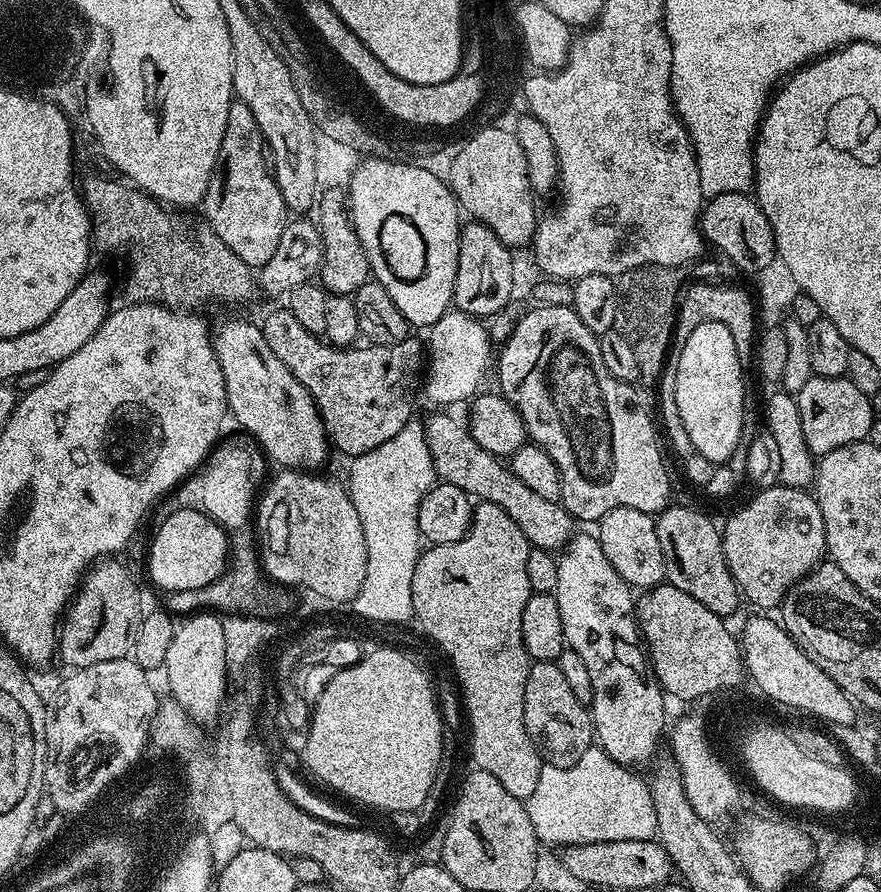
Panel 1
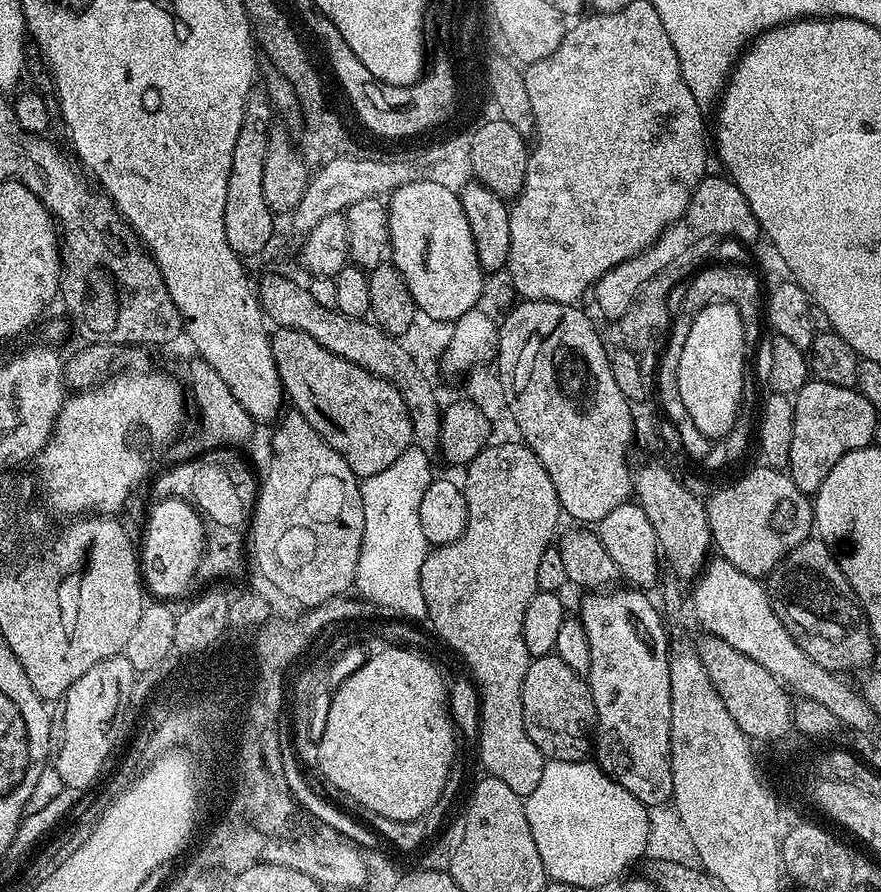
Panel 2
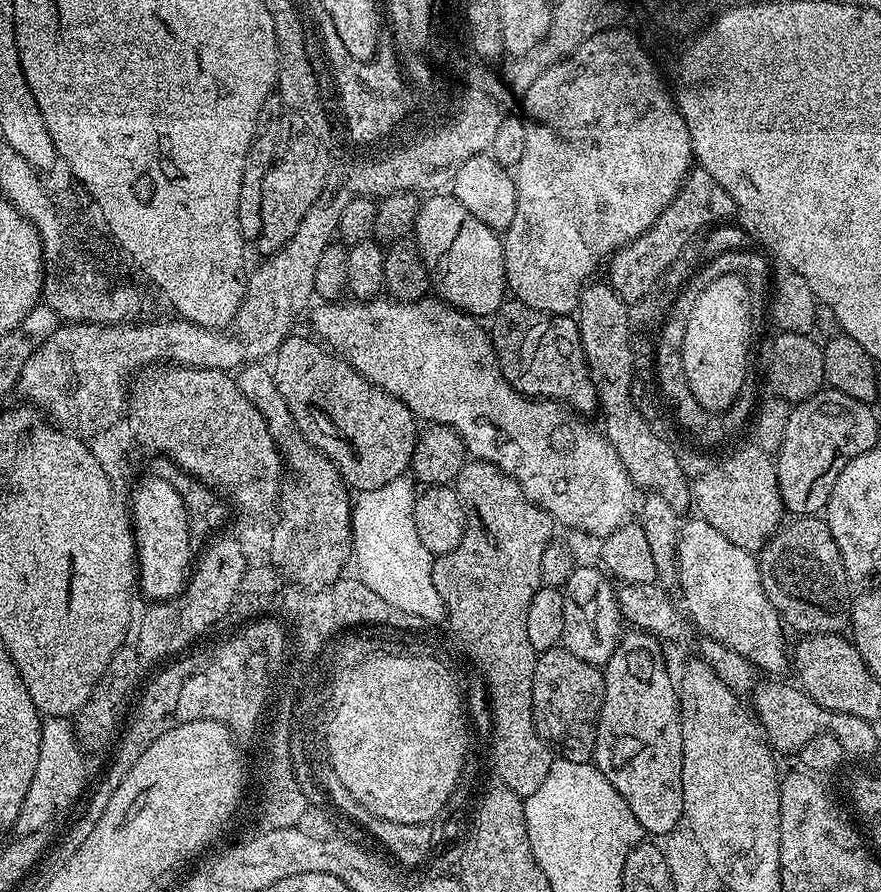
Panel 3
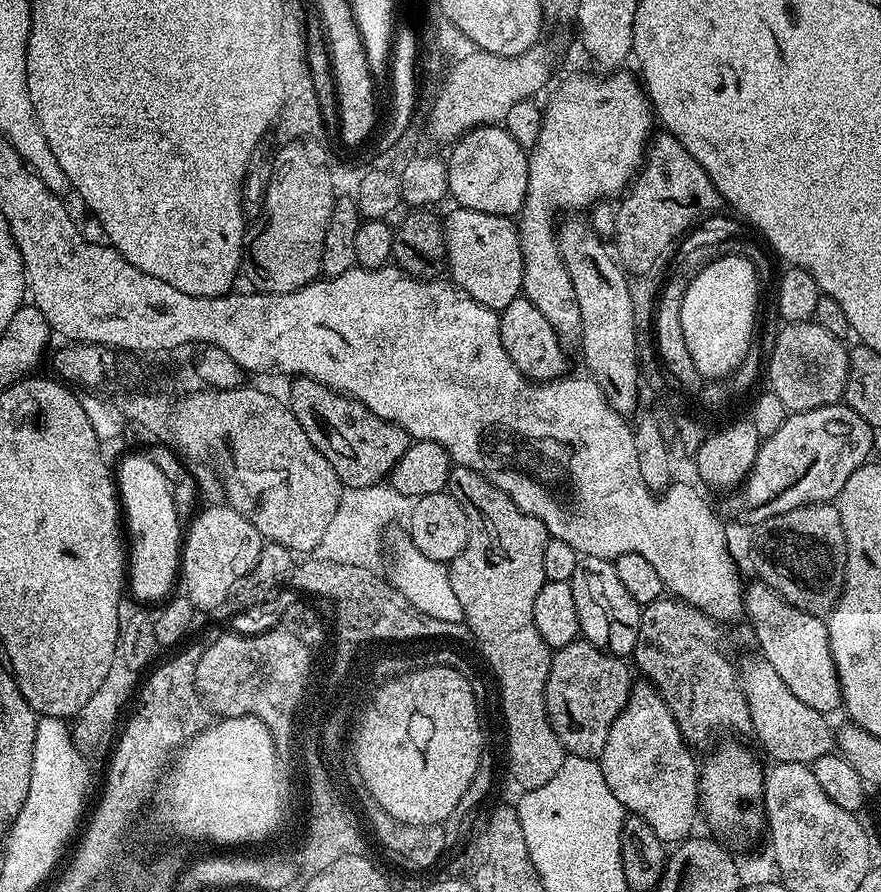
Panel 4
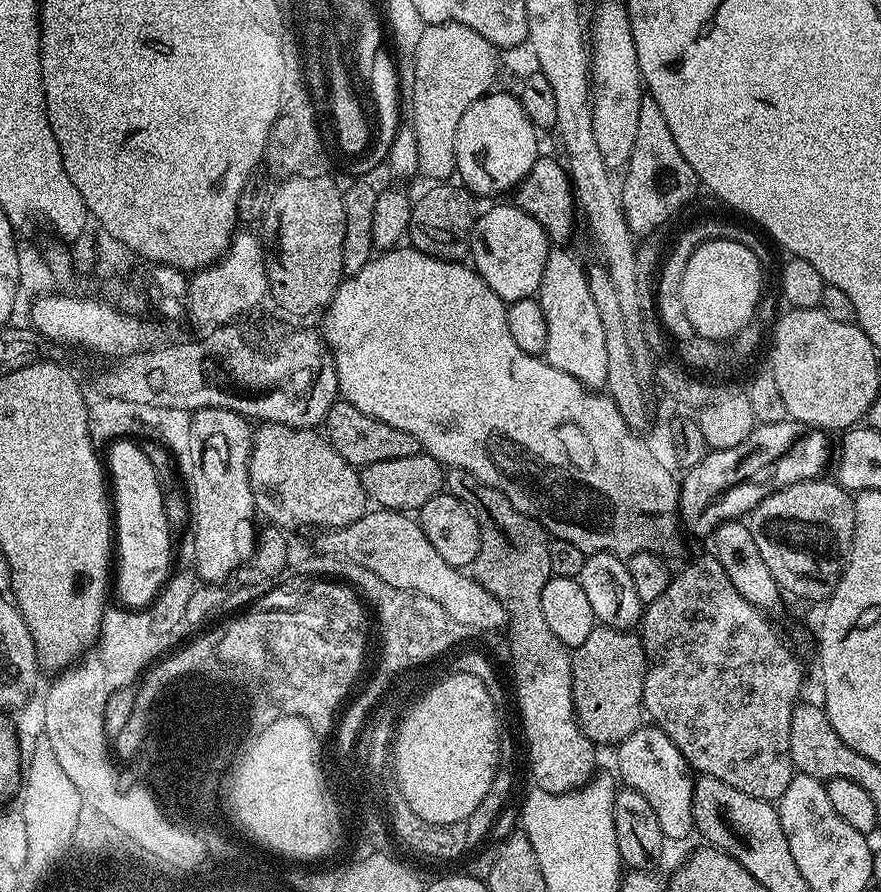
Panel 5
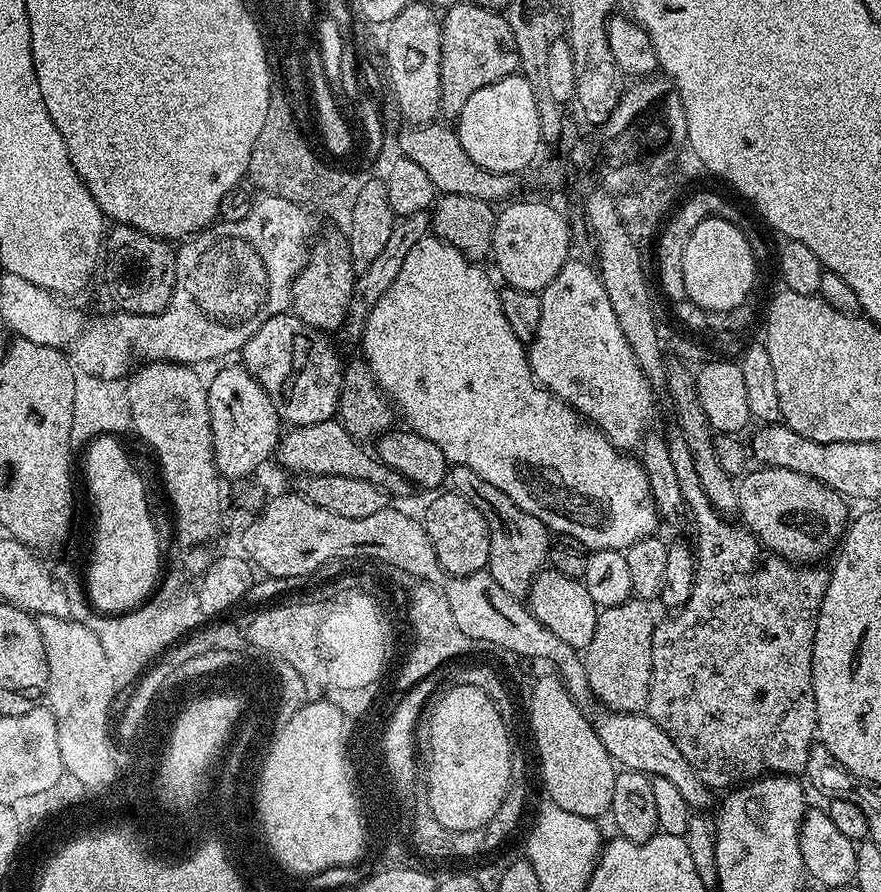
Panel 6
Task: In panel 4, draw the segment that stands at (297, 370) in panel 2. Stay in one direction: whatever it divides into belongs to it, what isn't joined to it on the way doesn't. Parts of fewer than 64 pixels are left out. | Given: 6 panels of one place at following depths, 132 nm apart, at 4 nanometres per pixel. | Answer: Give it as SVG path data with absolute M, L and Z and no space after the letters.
M297 376L291 381L290 407L294 418L306 430L306 438L334 466L340 483L348 487L374 487L382 478L391 477L394 466L406 454L410 437L396 424L378 418L361 400L351 400L333 388L320 384L308 376Z

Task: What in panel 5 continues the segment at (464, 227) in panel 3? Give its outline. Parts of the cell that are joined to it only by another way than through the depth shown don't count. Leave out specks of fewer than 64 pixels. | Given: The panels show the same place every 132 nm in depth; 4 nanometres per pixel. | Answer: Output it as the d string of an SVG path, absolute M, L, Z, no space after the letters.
M515 203L496 204L492 209L481 211L476 225L472 227L472 239L470 241L470 264L477 276L480 276L498 298L502 298L505 305L513 304L519 300L531 300L540 291L542 282L542 270L546 270L546 258L550 251L548 235L538 226L530 214L526 214Z

